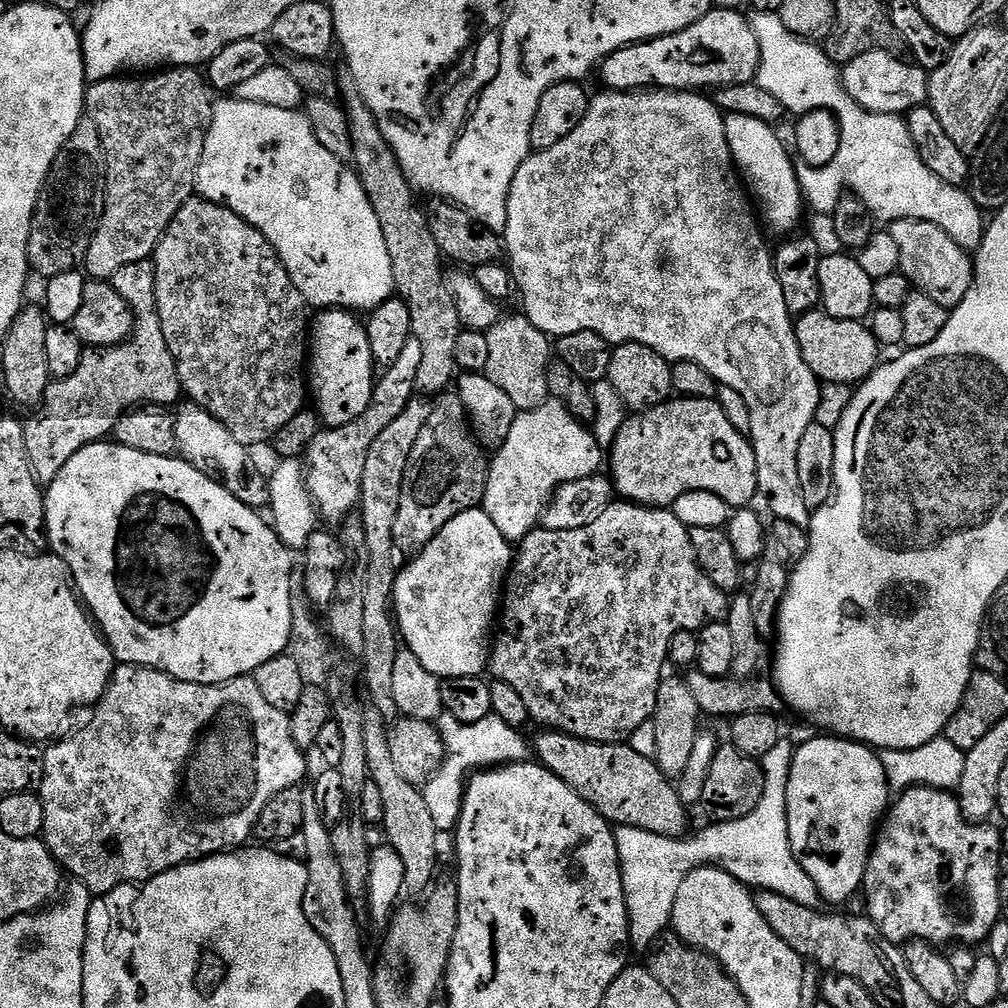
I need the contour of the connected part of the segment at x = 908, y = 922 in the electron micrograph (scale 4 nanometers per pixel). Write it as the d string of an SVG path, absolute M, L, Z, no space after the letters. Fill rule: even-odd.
M906 788L895 797L894 803L886 813L886 819L879 825L872 845L872 854L868 858L864 883L862 885L862 897L868 903L866 916L876 924L881 934L896 945L903 945L909 940L925 940L933 946L976 946L976 943L987 941L992 928L1002 920L1000 914L1000 832L991 828L988 822L973 822L964 816L960 809L959 799L951 791L942 788Z

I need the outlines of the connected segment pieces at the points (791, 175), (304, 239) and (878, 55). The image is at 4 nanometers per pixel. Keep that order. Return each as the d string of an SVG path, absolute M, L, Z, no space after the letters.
M746 114L725 115L724 125L732 151L732 163L735 164L745 189L754 197L755 207L762 213L763 223L767 227L769 224L776 232L795 233L795 228L806 213L806 192L805 189L800 189L796 168L792 165L779 134L775 132L777 129L758 118L746 118Z
M224 98L218 106L212 109L212 120L208 124L206 142L202 150L202 158L196 175L196 192L201 197L215 204L223 203L224 207L234 210L246 222L250 222L274 246L280 256L280 261L286 266L294 286L304 293L304 300L316 310L329 308L343 308L353 313L371 313L372 309L382 302L393 299L396 292L394 270L390 266L390 250L386 250L386 238L382 238L382 226L378 222L378 214L372 212L366 190L362 186L359 176L348 166L338 166L334 154L326 150L326 146L319 144L314 138L312 127L307 116L300 110L278 110L278 106L258 106L258 102L242 102L235 98Z
M871 52L854 58L843 65L842 79L844 88L868 112L877 112L887 116L907 114L915 108L923 108L928 104L928 78L919 64L907 59L899 60L899 55L891 52Z

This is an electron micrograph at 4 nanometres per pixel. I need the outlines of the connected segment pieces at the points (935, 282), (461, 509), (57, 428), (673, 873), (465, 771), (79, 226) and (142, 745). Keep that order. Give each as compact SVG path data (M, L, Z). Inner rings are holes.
M893 220L890 231L898 242L900 271L909 285L946 309L957 308L972 285L974 260L969 249L958 246L949 232L925 220Z
M459 393L441 395L433 403L430 417L419 431L417 443L407 462L395 523L397 547L403 553L414 554L420 550L422 539L418 525L430 527L427 537L432 539L446 522L483 503L490 467L489 459L484 455L483 447L471 434Z
M146 259L142 262L134 262L130 266L122 266L122 270L118 270L118 274L112 276L110 283L114 290L118 290L118 294L127 302L132 311L134 327L131 337L124 343L114 344L110 348L89 347L85 351L78 370L74 370L70 378L50 383L45 391L43 403L39 405L38 410L31 413L33 416L26 420L24 424L26 454L32 473L36 475L41 485L51 484L62 470L62 466L66 466L66 462L70 462L70 458L74 458L78 450L111 437L112 427L133 408L172 406L181 399L182 389L178 370L166 346L166 334L162 334L162 318L158 318L155 263L151 259Z
M782 738L778 746L773 746L770 754L762 758L766 778L762 802L758 802L758 806L754 806L746 818L709 823L709 828L687 838L659 836L641 828L615 829L620 869L628 898L628 934L635 951L637 948L640 954L647 953L654 938L658 938L669 927L678 886L682 886L684 879L701 866L721 868L734 879L747 884L749 889L772 891L802 906L814 909L821 907L820 891L814 886L810 874L802 870L790 846L786 786L790 782L793 751L794 744L788 738Z
M444 714L438 721L440 737L444 739L444 761L434 774L434 778L422 785L426 798L426 807L434 817L437 833L451 833L456 823L460 821L460 811L464 805L464 790L470 779L470 774L477 770L487 770L505 764L522 764L529 759L530 744L524 741L524 732L511 728L502 718L487 716L478 722L463 724L458 718Z
M81 118L74 134L66 138L62 150L54 158L52 168L44 183L44 189L36 203L36 214L32 217L32 229L28 239L28 266L33 273L40 276L64 276L67 272L79 269L86 258L86 250L90 250L90 242L100 219L104 213L104 186L106 169L102 138L98 134L98 126L87 118Z
M120 664L113 671L104 697L95 705L93 712L96 713L93 714L92 721L81 732L73 731L43 749L44 777L38 789L44 811L42 841L45 847L52 852L57 864L69 877L72 875L79 883L85 884L93 894L112 892L119 884L139 886L153 880L158 874L169 872L171 868L179 868L182 864L191 864L194 860L202 860L206 856L215 856L225 850L236 850L247 845L247 840L253 839L263 808L275 795L287 788L297 787L308 768L304 761L305 753L290 734L289 713L270 706L252 676L239 676L225 684L191 684L153 668Z

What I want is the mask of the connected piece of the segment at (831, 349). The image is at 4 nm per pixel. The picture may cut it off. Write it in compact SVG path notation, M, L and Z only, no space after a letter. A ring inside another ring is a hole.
M813 310L795 317L794 327L798 350L802 350L802 358L806 362L806 366L810 366L816 379L824 384L859 386L876 371L881 363L882 345L876 340L875 334L867 323L858 320L843 320L842 318L831 317L826 311Z

